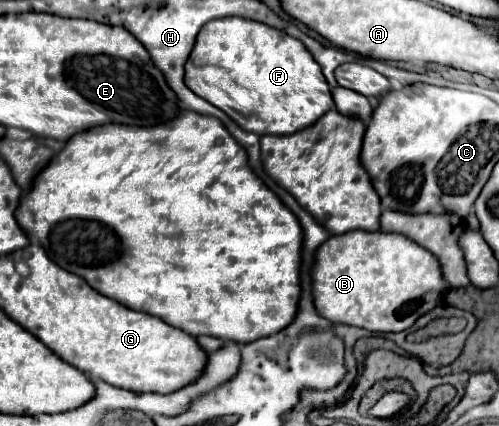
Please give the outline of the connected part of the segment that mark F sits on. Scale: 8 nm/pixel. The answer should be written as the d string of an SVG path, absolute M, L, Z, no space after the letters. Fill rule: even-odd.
M240 16L212 20L200 30L186 62L184 84L196 96L224 110L242 130L258 136L292 134L334 106L318 62L300 40Z

